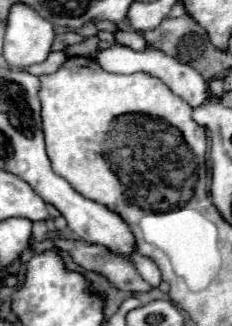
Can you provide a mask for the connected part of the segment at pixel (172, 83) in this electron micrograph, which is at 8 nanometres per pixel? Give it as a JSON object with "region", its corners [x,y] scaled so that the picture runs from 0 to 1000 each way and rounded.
{"region":[[[504,138],[504,144],[461,144],[461,150],[444,150],[444,156],[418,169],[409,187],[418,187],[453,218],[470,218],[470,224],[530,224],[530,230],[547,230],[547,224],[625,218],[625,224],[642,224],[642,230],[659,230],[659,236],[685,236],[685,242],[711,248],[711,261],[720,261],[754,291],[772,291],[772,298],[780,298],[789,310],[806,310],[823,328],[858,328],[858,322],[875,322],[875,316],[892,316],[892,310],[918,304],[918,298],[909,298],[909,279],[901,279],[901,261],[892,261],[892,248],[875,242],[875,230],[858,230],[858,218],[823,212],[815,199],[772,193],[763,181],[711,169],[711,163],[685,156],[685,150],[573,156],[573,150],[556,150],[556,144]]]}

